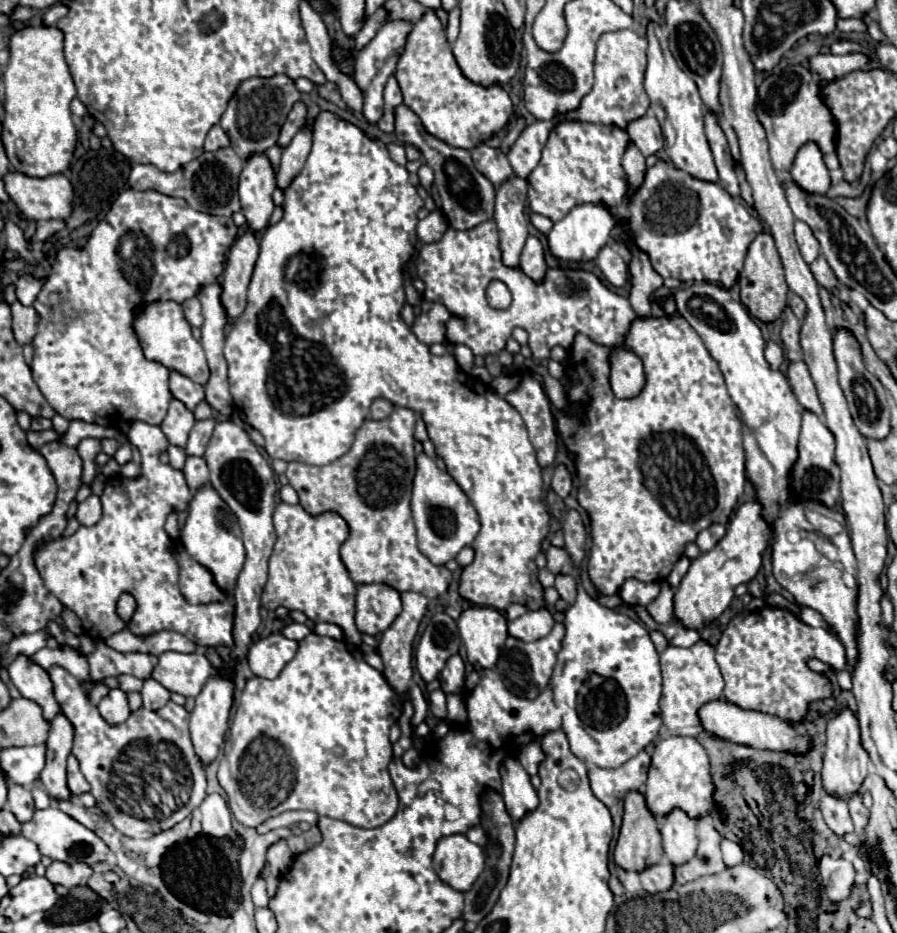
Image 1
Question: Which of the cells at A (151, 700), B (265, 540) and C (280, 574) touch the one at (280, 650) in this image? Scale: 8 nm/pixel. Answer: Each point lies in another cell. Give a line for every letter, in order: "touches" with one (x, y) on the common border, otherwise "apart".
A: apart
B: touches (248, 648)
C: apart

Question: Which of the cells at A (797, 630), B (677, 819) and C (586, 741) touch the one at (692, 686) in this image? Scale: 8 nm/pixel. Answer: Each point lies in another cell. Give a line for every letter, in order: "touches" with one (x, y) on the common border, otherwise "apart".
A: touches (720, 671)
B: apart
C: touches (661, 691)

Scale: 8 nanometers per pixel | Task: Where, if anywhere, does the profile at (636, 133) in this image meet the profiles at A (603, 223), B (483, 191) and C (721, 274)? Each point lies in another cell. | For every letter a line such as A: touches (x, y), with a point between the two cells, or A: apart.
A: apart
B: apart
C: touches (628, 135)

